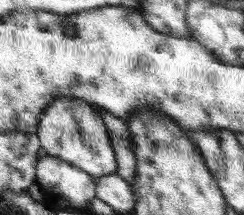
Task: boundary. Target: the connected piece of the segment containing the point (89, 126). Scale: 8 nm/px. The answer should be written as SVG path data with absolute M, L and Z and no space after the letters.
M55 98L41 116L36 134L48 156L70 162L96 179L117 172L117 154L109 128L99 110L82 98Z

